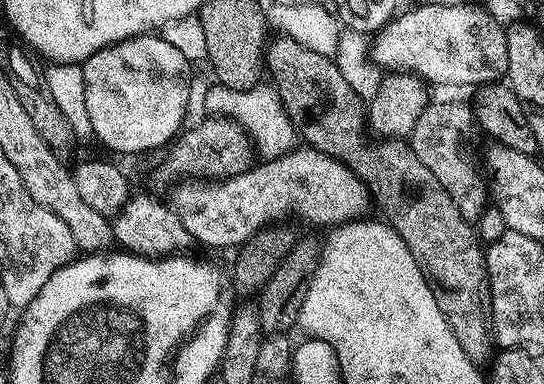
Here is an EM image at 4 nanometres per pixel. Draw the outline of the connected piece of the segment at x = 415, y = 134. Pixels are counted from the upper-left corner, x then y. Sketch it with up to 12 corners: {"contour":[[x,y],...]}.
{"contour":[[432,100],[409,135],[466,221],[489,209],[489,185],[459,150],[470,104]]}

